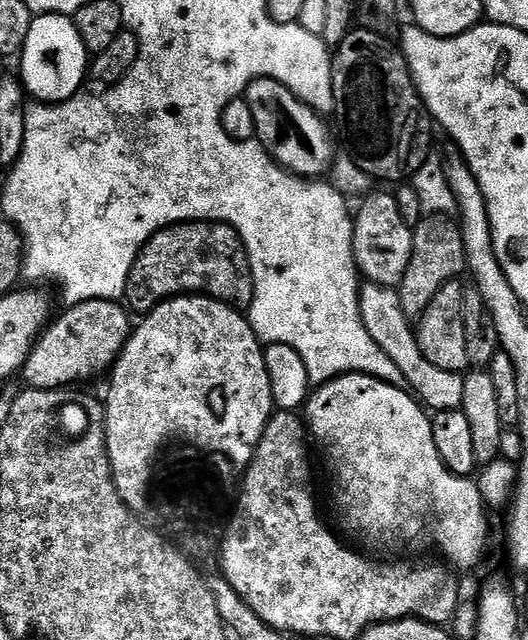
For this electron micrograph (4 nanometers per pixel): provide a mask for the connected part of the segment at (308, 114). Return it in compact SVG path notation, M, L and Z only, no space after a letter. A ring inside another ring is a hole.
M262 77L247 86L245 100L253 115L254 140L264 153L281 169L294 173L296 177L315 179L331 157L331 141L327 129L316 110L304 101L298 101L280 81Z

